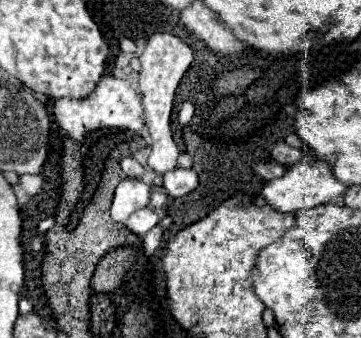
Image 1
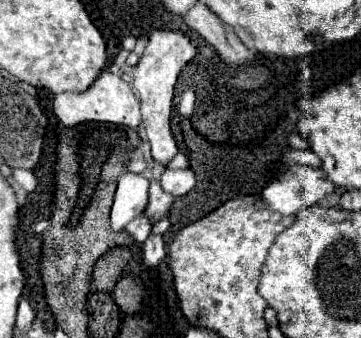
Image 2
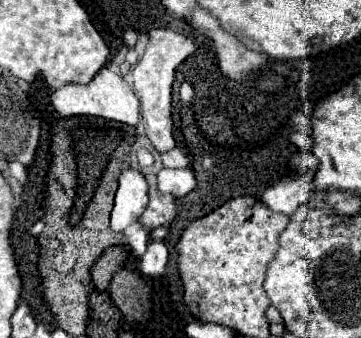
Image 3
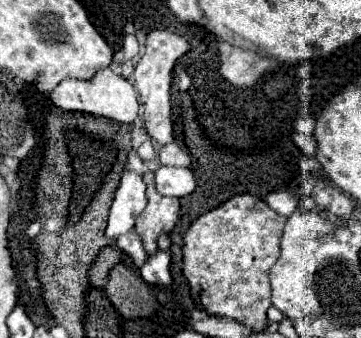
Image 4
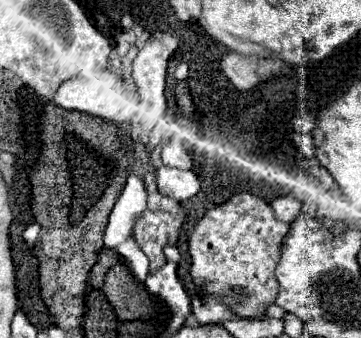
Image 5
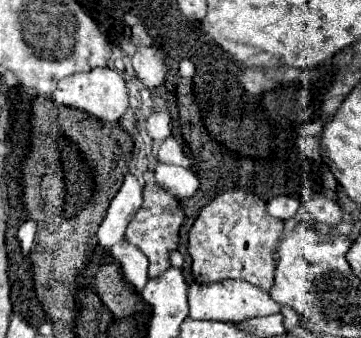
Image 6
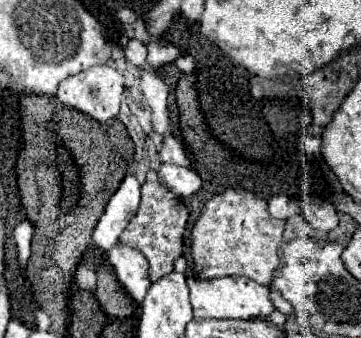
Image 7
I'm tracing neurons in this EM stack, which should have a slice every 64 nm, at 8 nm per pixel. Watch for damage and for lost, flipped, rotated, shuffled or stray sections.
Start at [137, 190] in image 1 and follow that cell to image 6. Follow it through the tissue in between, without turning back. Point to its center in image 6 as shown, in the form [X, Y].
[126, 204]

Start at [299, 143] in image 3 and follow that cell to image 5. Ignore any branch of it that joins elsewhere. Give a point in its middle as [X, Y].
[305, 143]

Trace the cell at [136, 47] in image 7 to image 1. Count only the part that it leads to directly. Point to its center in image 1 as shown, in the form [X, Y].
[166, 59]

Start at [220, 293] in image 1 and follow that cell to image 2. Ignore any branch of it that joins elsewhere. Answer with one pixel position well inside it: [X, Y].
[215, 263]

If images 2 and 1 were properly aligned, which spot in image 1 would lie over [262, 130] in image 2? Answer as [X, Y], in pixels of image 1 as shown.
[262, 130]

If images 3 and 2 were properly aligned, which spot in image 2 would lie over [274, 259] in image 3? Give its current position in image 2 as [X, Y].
[274, 259]

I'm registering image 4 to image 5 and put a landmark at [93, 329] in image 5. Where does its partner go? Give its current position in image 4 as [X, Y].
[90, 327]

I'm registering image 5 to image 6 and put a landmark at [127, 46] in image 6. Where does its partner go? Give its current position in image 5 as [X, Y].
[124, 44]

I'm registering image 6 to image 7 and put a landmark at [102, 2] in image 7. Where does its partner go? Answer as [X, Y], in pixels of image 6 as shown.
[102, 2]

